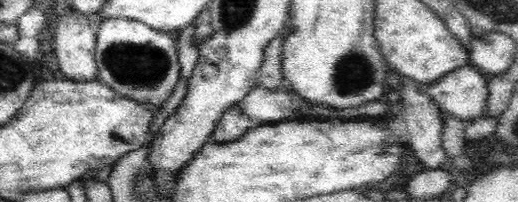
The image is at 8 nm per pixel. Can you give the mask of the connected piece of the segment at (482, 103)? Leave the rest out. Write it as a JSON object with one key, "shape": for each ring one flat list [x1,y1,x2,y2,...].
{"shape":[[471,66,455,69,441,81,420,87,440,109,457,119,467,122,486,114,487,79]]}

